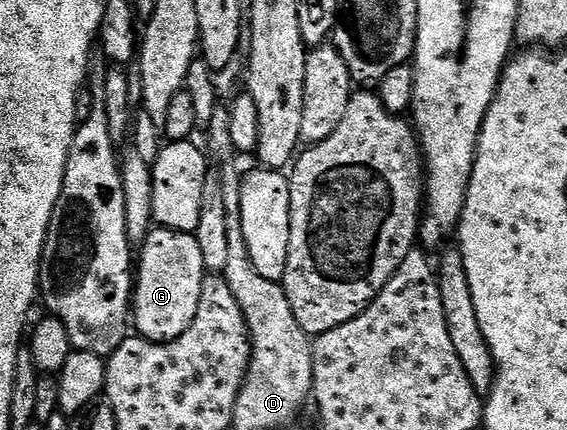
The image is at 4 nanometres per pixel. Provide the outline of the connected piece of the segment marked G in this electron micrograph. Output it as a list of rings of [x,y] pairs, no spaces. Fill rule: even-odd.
[[[155,227],[146,235],[140,245],[140,251],[136,256],[136,279],[132,289],[132,324],[136,327],[137,335],[147,342],[153,342],[161,346],[167,340],[180,338],[188,326],[196,318],[196,310],[200,306],[202,297],[202,282],[208,273],[204,266],[204,258],[200,254],[200,246],[197,238],[188,232],[174,232],[170,228]]]

